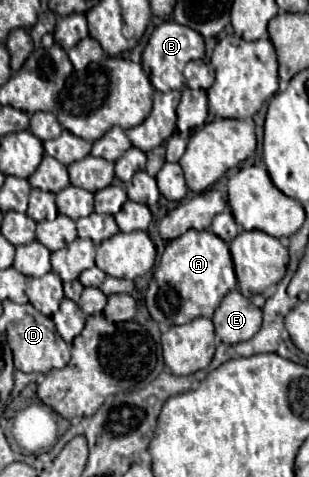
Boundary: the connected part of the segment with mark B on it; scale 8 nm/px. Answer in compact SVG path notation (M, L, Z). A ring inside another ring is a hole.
M164 21L152 31L152 35L148 39L148 45L142 53L142 67L144 67L146 75L150 77L150 83L158 91L166 93L166 91L172 91L172 89L182 89L184 81L186 81L184 75L182 75L184 65L192 59L202 59L204 51L206 51L204 39L198 31L184 27L184 25L178 25L176 21Z

